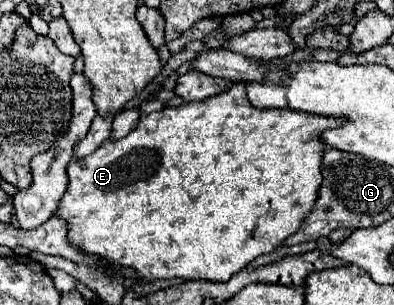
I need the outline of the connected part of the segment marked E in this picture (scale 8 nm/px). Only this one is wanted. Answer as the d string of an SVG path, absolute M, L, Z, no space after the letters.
M233 83L227 91L203 99L203 101L191 101L183 103L179 107L165 107L159 113L141 115L139 125L123 139L111 143L105 141L91 157L85 157L83 161L71 161L67 167L69 175L69 187L63 195L63 201L59 205L57 215L63 217L69 225L69 241L77 245L85 253L95 253L103 257L105 261L133 267L139 271L139 275L145 281L151 279L169 279L169 277L183 277L183 279L209 279L209 281L229 281L235 273L245 269L253 259L271 253L275 247L279 247L289 235L293 235L301 225L303 219L313 211L311 207L317 201L319 187L323 183L321 175L321 161L325 153L325 143L321 139L321 133L327 129L335 129L343 125L343 117L321 117L313 113L293 111L293 109L257 109L249 105L245 83Z

